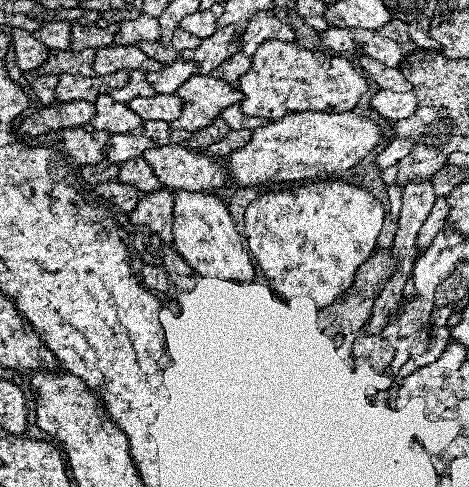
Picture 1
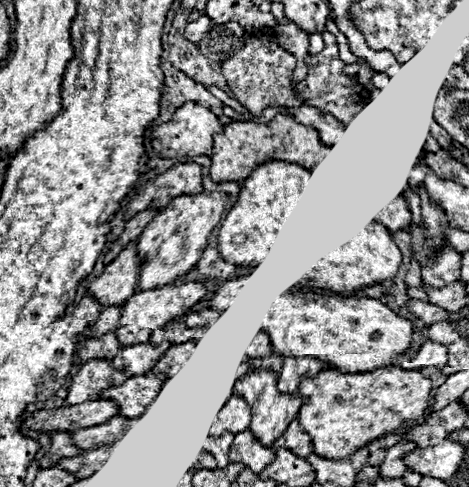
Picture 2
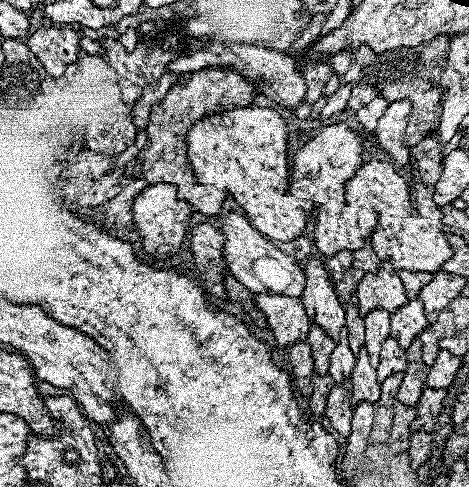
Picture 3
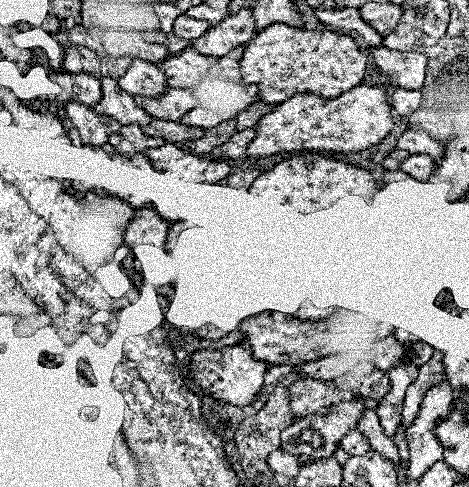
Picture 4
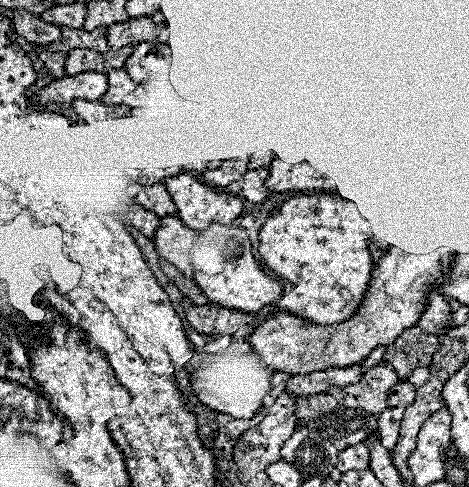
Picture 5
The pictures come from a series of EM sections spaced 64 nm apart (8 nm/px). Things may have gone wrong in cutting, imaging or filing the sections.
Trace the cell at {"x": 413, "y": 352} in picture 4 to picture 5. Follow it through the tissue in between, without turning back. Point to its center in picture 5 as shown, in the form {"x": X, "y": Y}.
{"x": 419, "y": 377}

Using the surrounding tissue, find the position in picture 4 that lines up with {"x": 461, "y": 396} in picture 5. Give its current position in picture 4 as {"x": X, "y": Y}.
{"x": 462, "y": 373}

